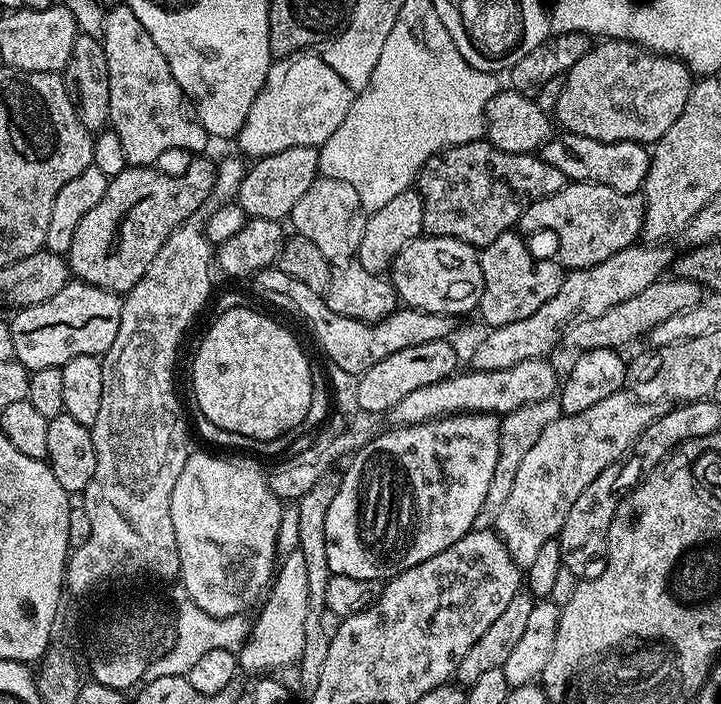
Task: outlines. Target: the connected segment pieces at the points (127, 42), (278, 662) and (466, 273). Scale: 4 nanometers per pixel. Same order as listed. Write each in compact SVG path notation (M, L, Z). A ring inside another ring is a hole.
M116 2L104 14L102 50L106 54L106 70L110 86L108 123L120 139L120 152L132 166L152 166L167 152L204 154L210 143L208 131L196 119L186 103L184 91L174 82L170 66L154 46L154 38L146 34L146 26L134 18L123 2Z
M300 551L285 555L279 561L274 579L255 613L256 621L251 621L248 639L238 653L241 669L252 674L268 674L271 668L282 668L299 661L302 642L306 634L306 610L310 598L310 585L306 579L306 561Z
M421 235L396 255L390 269L396 295L407 307L423 312L440 312L452 316L477 307L482 298L484 279L480 252L473 245L445 236Z

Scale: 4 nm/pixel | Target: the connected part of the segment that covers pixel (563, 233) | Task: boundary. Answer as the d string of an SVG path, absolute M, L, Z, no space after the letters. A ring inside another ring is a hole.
M568 182L562 190L531 204L520 215L518 228L524 234L549 228L560 247L559 263L568 270L589 268L641 239L644 205L643 195L634 192L619 192L605 184Z

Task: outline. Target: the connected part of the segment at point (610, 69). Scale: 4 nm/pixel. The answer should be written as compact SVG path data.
M601 39L563 77L556 96L554 120L565 132L582 134L609 144L610 142L634 142L645 146L655 145L656 141L674 126L678 114L686 106L692 93L693 73L683 60L653 52L632 40Z

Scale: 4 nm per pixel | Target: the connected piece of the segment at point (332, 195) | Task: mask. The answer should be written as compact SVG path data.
M321 175L310 186L310 190L306 190L302 198L298 198L290 223L296 227L293 228L295 235L304 236L310 242L314 242L314 246L322 250L322 254L328 261L348 262L355 257L358 246L362 242L365 219L366 213L358 198L358 190L354 190L350 182Z

